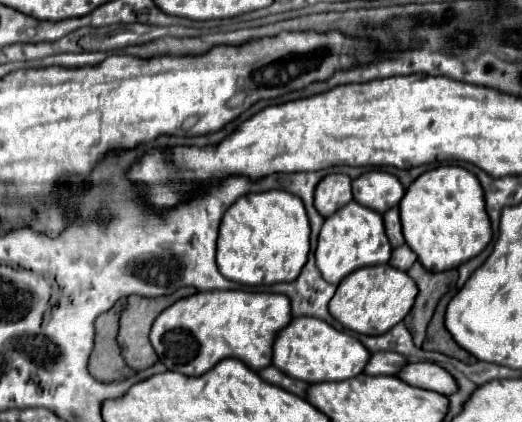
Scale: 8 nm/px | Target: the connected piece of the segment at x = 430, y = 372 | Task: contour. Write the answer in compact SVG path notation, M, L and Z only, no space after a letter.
M418 361L418 363L408 363L406 367L400 369L398 379L406 381L408 385L420 387L420 389L428 389L428 391L436 391L440 395L450 395L458 389L454 377L442 369L436 363L430 361Z

